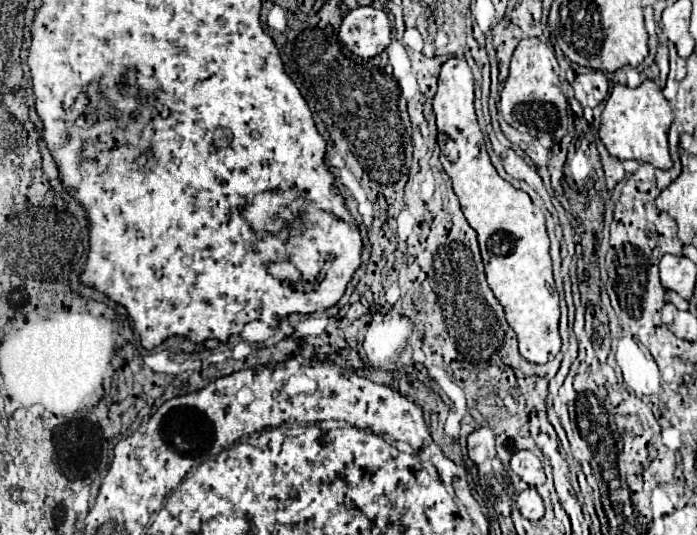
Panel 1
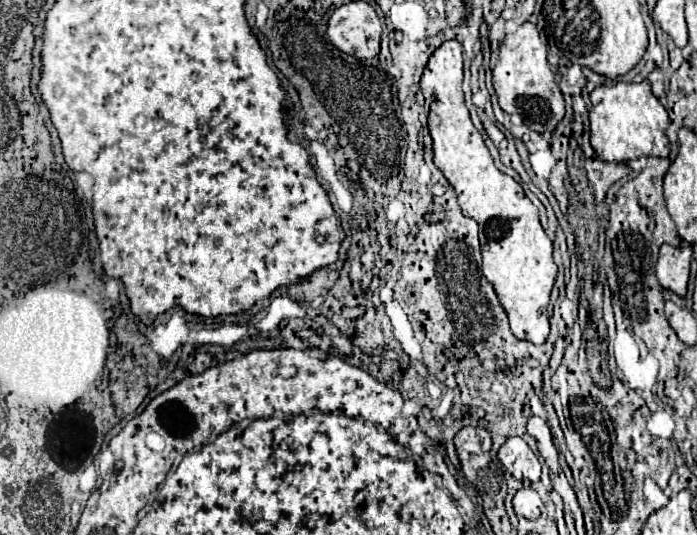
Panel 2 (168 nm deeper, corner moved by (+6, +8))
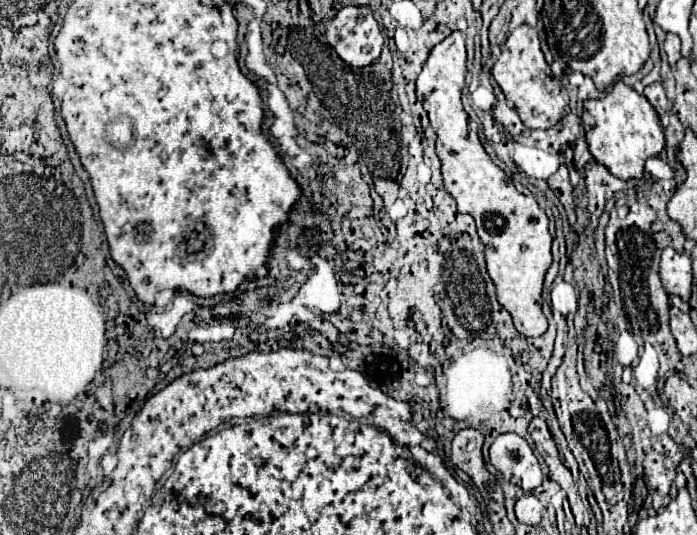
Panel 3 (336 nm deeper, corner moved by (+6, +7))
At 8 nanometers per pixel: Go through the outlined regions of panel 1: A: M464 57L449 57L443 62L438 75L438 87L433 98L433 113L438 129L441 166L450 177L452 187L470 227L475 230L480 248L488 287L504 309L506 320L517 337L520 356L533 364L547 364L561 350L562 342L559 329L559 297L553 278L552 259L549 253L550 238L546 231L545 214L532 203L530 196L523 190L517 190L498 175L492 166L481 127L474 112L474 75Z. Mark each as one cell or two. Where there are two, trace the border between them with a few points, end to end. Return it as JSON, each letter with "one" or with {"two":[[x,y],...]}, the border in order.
{"A":"one"}

